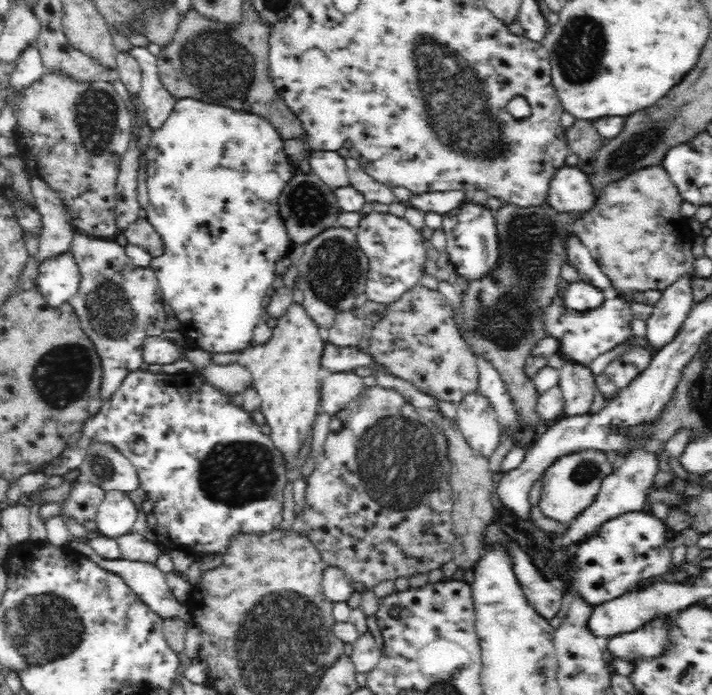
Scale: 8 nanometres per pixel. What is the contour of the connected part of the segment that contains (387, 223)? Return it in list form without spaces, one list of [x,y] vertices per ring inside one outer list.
[[[372,211],[362,216],[354,231],[360,249],[368,258],[367,300],[388,306],[419,285],[428,259],[426,241],[420,230],[404,217]]]

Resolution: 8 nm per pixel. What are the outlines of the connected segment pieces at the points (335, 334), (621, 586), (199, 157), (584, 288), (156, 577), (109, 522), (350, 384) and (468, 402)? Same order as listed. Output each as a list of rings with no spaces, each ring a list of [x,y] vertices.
[[[351,311],[341,313],[334,323],[324,330],[326,341],[338,347],[354,347],[366,333],[363,320]]]
[[[630,511],[606,522],[590,540],[577,547],[574,560],[574,587],[589,603],[596,606],[626,591],[637,590],[638,584],[660,576],[672,564],[672,549],[678,545],[678,534],[652,512]]]
[[[179,98],[168,118],[153,131],[149,146],[145,150],[147,174],[147,190],[149,203],[146,208],[149,223],[159,234],[163,243],[163,252],[156,258],[152,258],[149,268],[156,274],[159,281],[163,300],[173,309],[174,315],[180,321],[179,329],[187,338],[194,340],[198,348],[208,352],[238,353],[250,346],[253,340],[253,330],[260,324],[262,318],[262,298],[268,294],[277,274],[275,273],[276,262],[287,257],[290,250],[295,246],[290,241],[290,235],[286,231],[286,219],[282,216],[278,198],[282,196],[286,186],[293,181],[298,173],[299,165],[292,162],[289,154],[284,149],[284,138],[278,130],[262,115],[239,111],[229,106],[208,104],[195,98]]]
[[[580,280],[579,282],[570,283],[560,303],[568,311],[582,313],[602,306],[602,302],[607,296],[598,288]]]
[[[72,537],[68,548],[78,552],[81,556],[90,557],[98,566],[120,575],[128,586],[158,615],[162,618],[182,617],[186,622],[191,622],[191,615],[187,603],[181,603],[173,595],[166,580],[166,573],[162,572],[156,563],[130,559],[105,559],[95,553],[95,550],[82,539]]]
[[[119,490],[105,491],[95,520],[97,529],[102,536],[114,539],[131,533],[138,512],[129,493]]]
[[[354,371],[325,372],[321,382],[320,411],[332,416],[365,390],[362,376]]]
[[[480,392],[462,398],[455,419],[465,441],[478,456],[489,457],[501,444],[503,430],[497,414]]]

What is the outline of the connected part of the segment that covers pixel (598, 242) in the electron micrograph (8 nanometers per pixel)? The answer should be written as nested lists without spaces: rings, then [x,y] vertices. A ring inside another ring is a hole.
[[[652,165],[636,170],[606,186],[599,194],[596,204],[582,218],[573,222],[574,237],[589,249],[601,270],[612,280],[618,292],[630,290],[664,290],[682,278],[682,274],[693,272],[695,258],[692,255],[696,234],[687,227],[688,219],[682,216],[681,191],[672,182],[670,175],[661,165]]]

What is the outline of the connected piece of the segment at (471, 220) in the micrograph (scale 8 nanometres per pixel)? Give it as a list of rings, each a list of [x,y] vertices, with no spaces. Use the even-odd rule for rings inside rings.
[[[466,198],[458,206],[442,213],[441,227],[445,232],[447,248],[445,253],[455,267],[457,275],[464,281],[482,278],[490,272],[498,260],[498,236],[495,229],[494,210],[488,205],[476,204]]]

